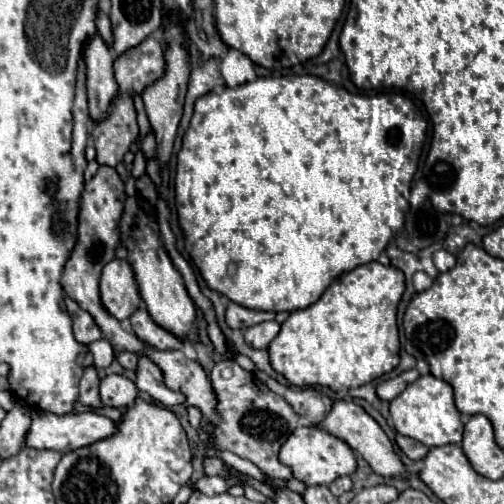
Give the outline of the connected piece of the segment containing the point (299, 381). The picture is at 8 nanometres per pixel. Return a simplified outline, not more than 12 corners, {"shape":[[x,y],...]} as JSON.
{"shape":[[372,261],[290,313],[268,347],[298,387],[400,361],[404,273]]}

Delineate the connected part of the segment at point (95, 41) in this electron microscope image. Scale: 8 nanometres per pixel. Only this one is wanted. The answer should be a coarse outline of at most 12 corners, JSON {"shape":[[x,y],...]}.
{"shape":[[100,33],[84,63],[90,117],[106,117],[118,93],[114,55]]}

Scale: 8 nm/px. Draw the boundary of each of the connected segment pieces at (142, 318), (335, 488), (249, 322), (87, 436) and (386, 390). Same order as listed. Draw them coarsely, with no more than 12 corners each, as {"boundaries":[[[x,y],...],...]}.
{"boundaries":[[[146,309],[130,318],[133,332],[158,351],[184,341],[162,329]],[[338,477],[330,491],[342,495],[352,489],[350,477]],[[238,303],[226,309],[230,329],[248,327],[274,319],[274,313],[252,311]],[[32,413],[26,447],[68,453],[116,431],[96,413]],[[416,369],[376,387],[380,399],[390,401],[420,377]]]}

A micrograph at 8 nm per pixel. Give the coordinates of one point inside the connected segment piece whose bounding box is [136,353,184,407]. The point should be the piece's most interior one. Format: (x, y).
(149, 378)

